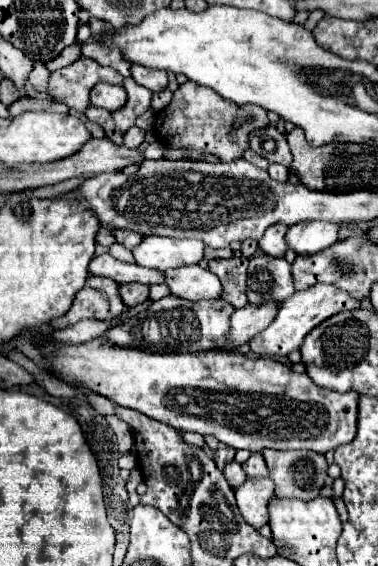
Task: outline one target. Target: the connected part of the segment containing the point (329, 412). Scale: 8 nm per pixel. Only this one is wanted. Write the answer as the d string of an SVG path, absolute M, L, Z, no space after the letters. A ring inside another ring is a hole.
M100 338L96 340L90 340L90 342L84 342L84 344L46 344L42 346L44 354L46 354L46 360L48 360L48 366L52 368L52 372L56 372L62 380L66 382L80 382L82 386L90 388L92 392L96 394L102 394L106 398L110 398L112 402L120 404L120 406L126 406L126 408L132 408L132 410L138 410L158 422L164 422L180 432L198 432L202 436L216 436L220 442L240 450L240 448L246 448L250 452L262 452L266 448L272 448L272 450L312 450L312 452L320 452L320 454L326 454L328 450L334 450L338 448L340 444L346 444L350 442L354 436L356 436L356 412L358 412L358 394L356 392L346 392L346 394L338 394L334 390L326 390L326 388L320 388L316 386L306 374L296 374L290 370L290 366L274 360L274 358L248 358L248 356L242 356L238 352L224 352L224 350L210 350L210 352L194 352L194 354L148 354L148 352L140 352L140 350L124 350L124 348L118 348L118 346L110 346L106 342L102 342Z

